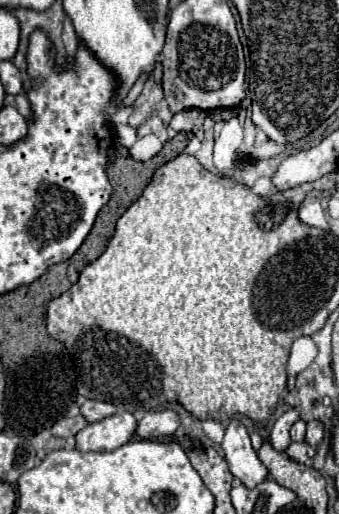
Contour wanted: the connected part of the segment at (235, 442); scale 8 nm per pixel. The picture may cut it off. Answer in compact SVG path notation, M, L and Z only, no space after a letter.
M238 419L230 421L222 441L222 449L224 449L224 459L228 463L230 473L236 479L240 479L242 485L252 489L266 479L268 471L260 463L256 451L252 449L246 427Z

